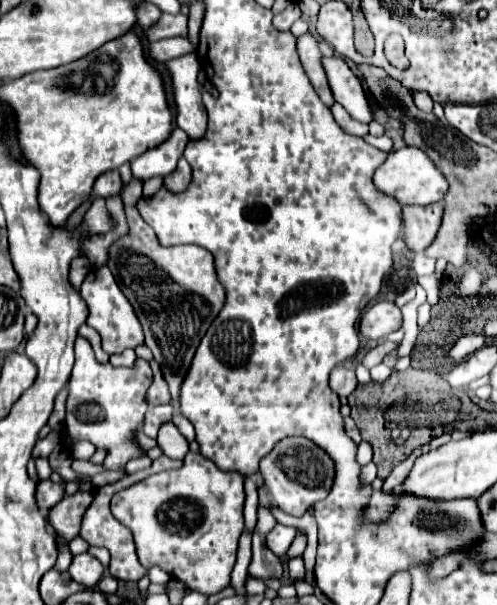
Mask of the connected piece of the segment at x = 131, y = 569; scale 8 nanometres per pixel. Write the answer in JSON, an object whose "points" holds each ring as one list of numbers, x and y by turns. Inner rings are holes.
{"points":[[162,455,162,457,154,459,152,465,150,465,148,469,136,471,136,473,132,473,132,475,126,475,126,477,118,479,116,483,108,483,108,485,104,485,104,487,96,487,96,489,92,489,92,491,94,491,94,493,92,493,94,499,92,499,90,507,86,509,86,513,84,513,80,537,86,539,88,543,106,547,106,549,110,551,112,559,110,559,110,567,108,567,108,569,110,569,112,577,116,577,116,579,124,579,124,581,140,581,140,579,146,575,146,569,140,565,140,561,138,561,138,557,136,557,134,541,132,541,132,533,130,533,130,529,126,529,124,525,120,525,120,523,112,517,112,513,110,513,110,499,112,499,112,495,118,493,120,489,126,489,126,487,130,487,130,485,134,485,134,483,146,479,148,475,154,475,154,473,160,473,160,471,178,469,178,467,182,467,182,461,174,461,174,459,166,457,166,455]]}

